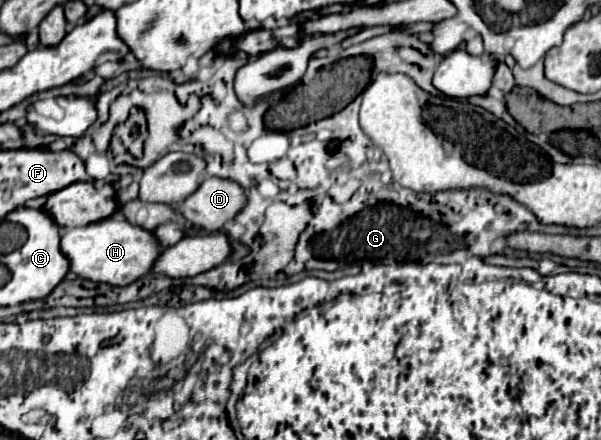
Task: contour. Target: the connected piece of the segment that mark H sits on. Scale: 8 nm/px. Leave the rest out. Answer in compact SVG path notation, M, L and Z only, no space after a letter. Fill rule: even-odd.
M113 215L105 221L65 231L61 235L61 251L69 257L73 273L97 283L125 287L151 273L159 257L159 239L153 231L135 227L123 215Z

